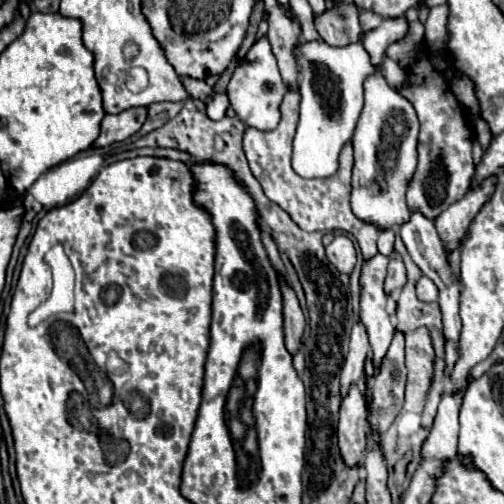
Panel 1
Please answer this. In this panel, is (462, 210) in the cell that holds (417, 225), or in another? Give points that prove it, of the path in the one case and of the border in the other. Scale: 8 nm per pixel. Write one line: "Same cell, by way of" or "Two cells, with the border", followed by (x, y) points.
Two cells, with the border (434, 221), (434, 224), (436, 225), (436, 230), (438, 231), (438, 234), (440, 235), (442, 242), (445, 244), (445, 251), (447, 251)

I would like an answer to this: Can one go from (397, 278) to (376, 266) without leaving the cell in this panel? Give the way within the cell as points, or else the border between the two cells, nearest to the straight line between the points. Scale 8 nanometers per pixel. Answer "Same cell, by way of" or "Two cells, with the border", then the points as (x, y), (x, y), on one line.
Two cells, with the border (387, 294), (384, 290), (384, 284), (387, 276), (387, 267), (390, 261), (390, 257)

